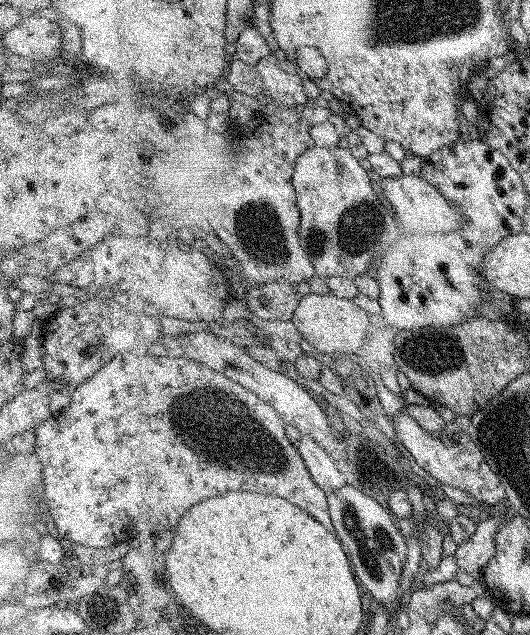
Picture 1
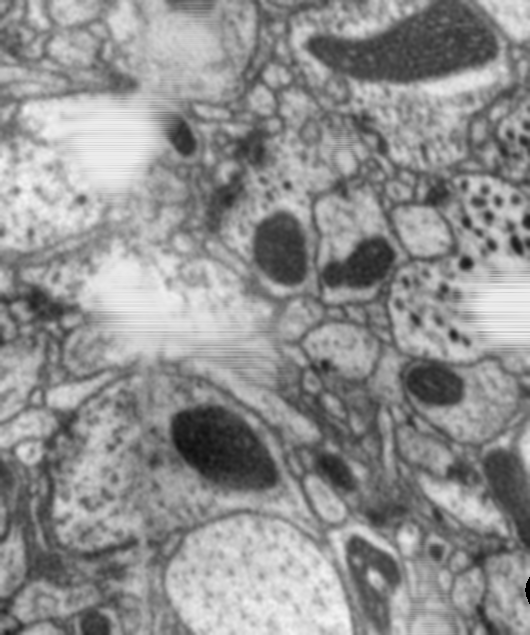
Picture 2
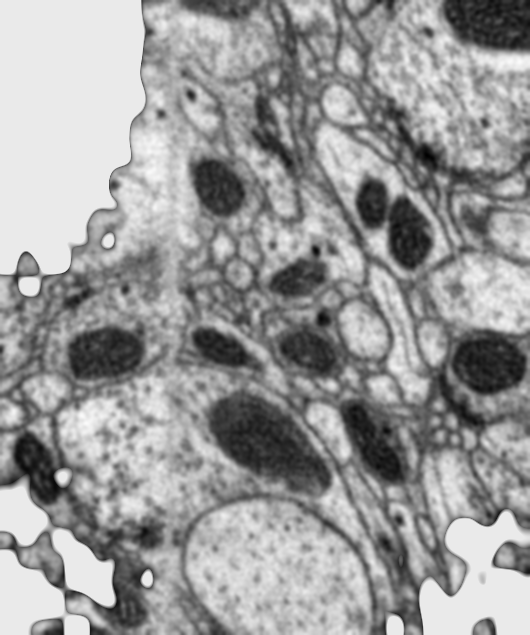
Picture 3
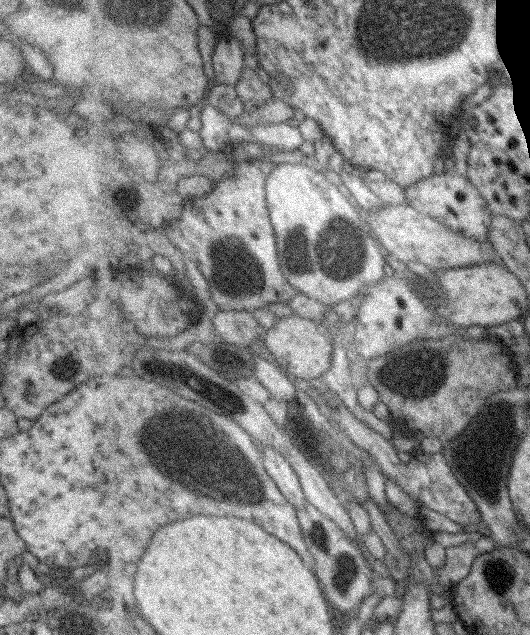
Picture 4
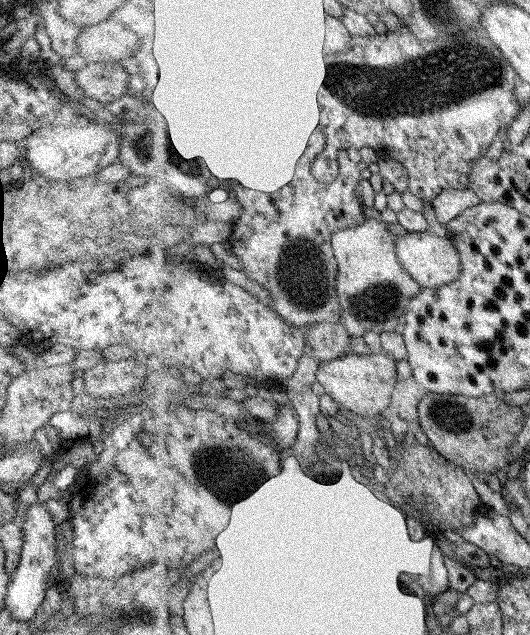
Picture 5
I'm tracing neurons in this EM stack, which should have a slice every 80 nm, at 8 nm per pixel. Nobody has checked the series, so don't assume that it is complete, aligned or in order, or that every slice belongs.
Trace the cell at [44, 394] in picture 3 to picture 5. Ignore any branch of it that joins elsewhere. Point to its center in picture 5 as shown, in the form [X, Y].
[17, 468]

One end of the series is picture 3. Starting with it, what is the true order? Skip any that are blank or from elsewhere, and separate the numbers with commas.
3, 4, 1, 2, 5

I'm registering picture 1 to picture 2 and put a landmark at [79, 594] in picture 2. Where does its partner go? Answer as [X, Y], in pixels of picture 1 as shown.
[83, 582]

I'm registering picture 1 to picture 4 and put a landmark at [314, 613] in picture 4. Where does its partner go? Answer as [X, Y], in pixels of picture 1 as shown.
[344, 590]

